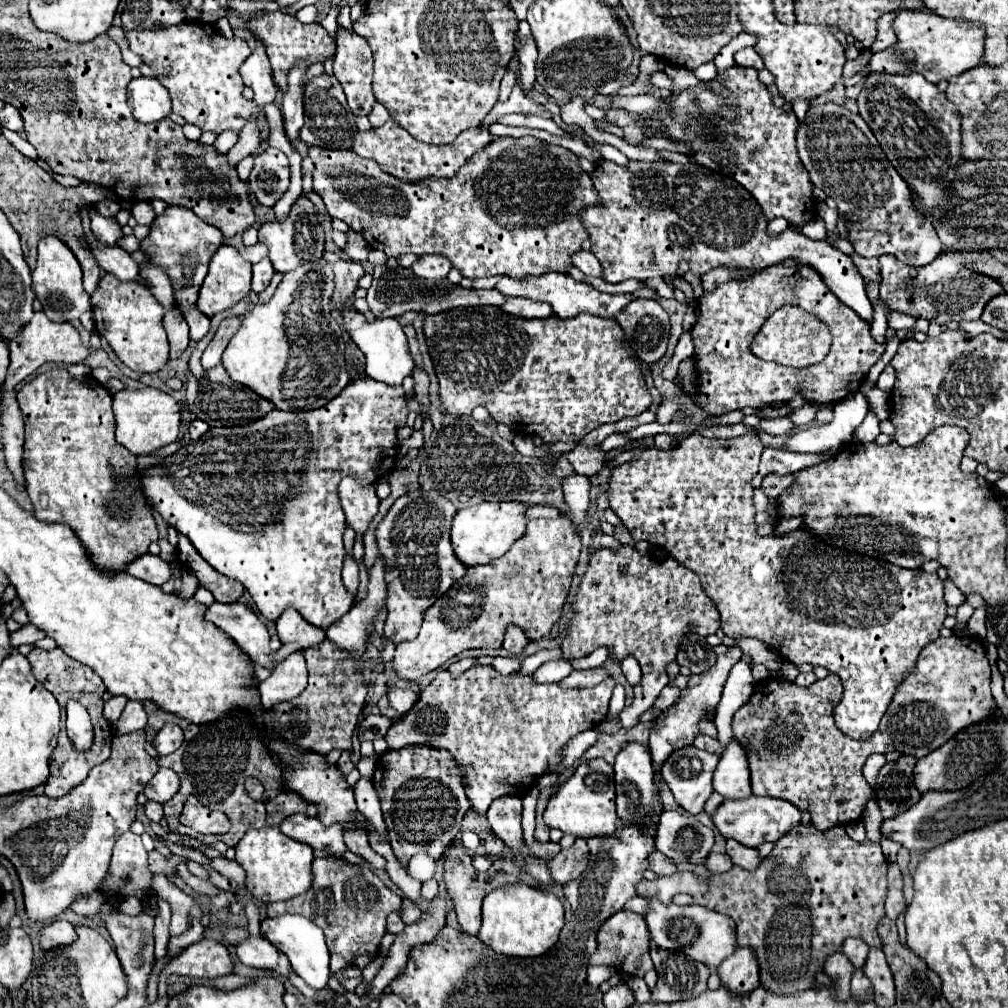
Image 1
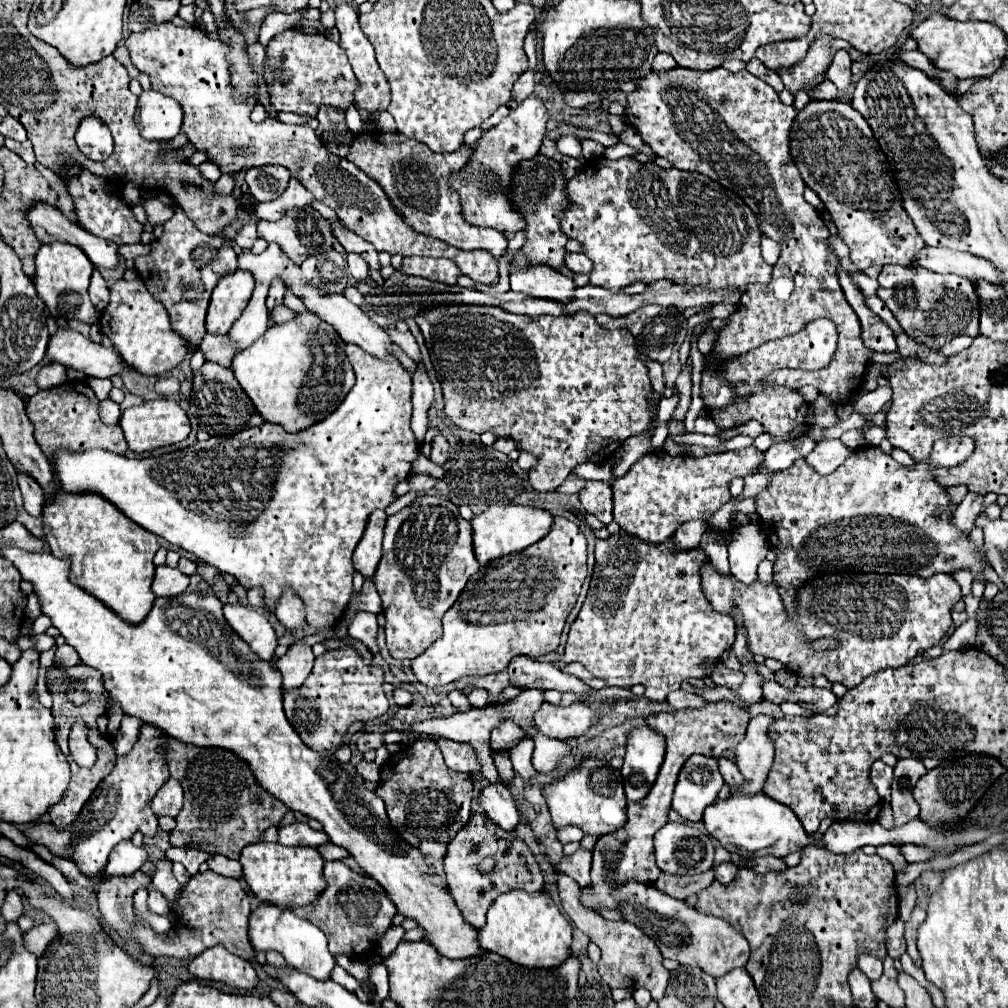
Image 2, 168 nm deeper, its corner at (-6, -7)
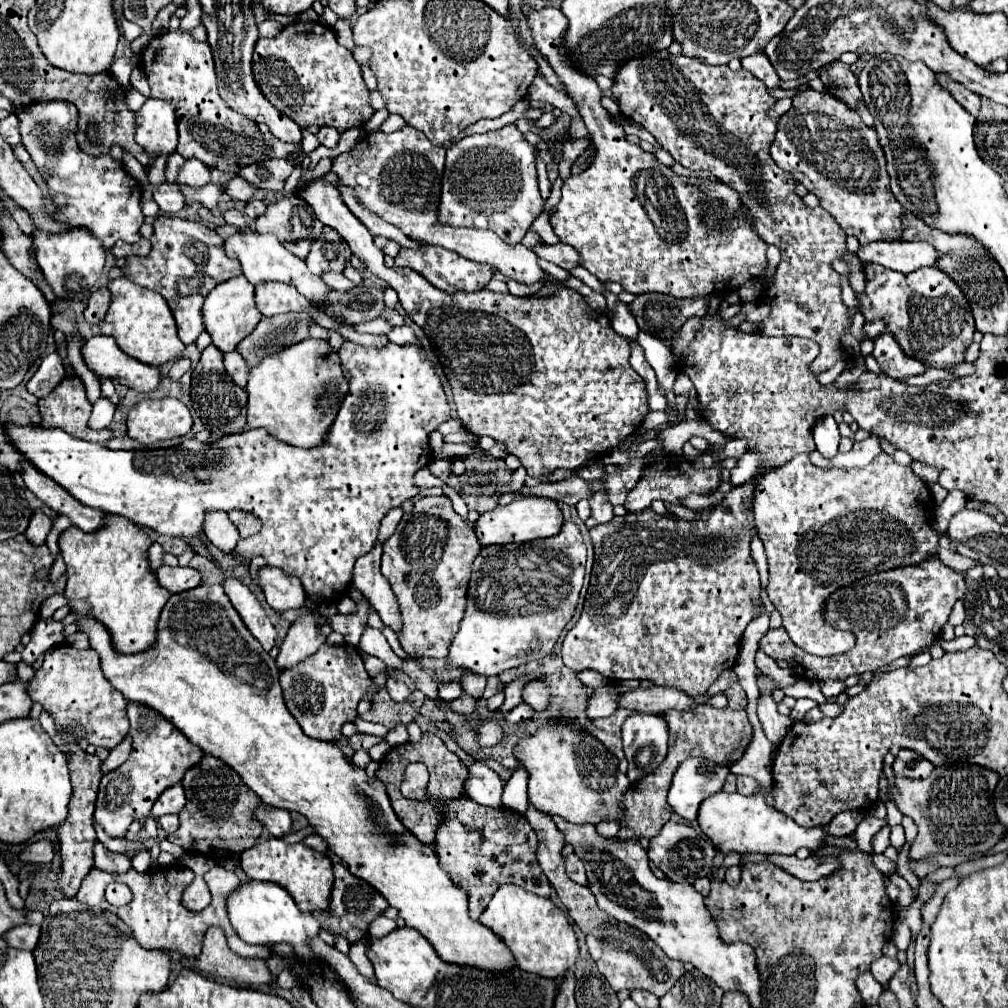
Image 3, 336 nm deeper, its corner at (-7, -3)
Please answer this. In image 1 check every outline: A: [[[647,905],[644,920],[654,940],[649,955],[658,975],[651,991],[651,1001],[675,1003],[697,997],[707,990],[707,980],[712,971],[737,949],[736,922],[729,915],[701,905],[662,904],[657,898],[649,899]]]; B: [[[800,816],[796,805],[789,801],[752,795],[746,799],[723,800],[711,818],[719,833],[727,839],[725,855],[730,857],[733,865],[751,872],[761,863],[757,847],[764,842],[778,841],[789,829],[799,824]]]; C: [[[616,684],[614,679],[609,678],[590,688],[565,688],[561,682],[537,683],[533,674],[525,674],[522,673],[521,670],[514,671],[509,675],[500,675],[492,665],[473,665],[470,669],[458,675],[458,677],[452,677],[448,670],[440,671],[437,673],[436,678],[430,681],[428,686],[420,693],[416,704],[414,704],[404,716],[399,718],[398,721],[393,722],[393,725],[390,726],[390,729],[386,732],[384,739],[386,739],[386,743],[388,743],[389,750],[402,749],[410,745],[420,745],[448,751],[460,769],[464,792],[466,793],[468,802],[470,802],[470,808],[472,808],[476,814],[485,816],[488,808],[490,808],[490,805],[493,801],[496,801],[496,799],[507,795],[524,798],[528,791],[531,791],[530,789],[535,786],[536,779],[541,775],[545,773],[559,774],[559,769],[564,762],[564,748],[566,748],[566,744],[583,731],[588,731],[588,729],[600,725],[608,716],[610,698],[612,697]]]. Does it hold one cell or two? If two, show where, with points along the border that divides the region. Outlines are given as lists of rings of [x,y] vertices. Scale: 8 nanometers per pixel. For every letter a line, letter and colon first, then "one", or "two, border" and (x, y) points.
A: two, border (654, 944), (664, 948), (680, 950), (703, 963), (711, 971)
B: two, border (727, 840), (733, 838), (745, 846), (756, 848)
C: one

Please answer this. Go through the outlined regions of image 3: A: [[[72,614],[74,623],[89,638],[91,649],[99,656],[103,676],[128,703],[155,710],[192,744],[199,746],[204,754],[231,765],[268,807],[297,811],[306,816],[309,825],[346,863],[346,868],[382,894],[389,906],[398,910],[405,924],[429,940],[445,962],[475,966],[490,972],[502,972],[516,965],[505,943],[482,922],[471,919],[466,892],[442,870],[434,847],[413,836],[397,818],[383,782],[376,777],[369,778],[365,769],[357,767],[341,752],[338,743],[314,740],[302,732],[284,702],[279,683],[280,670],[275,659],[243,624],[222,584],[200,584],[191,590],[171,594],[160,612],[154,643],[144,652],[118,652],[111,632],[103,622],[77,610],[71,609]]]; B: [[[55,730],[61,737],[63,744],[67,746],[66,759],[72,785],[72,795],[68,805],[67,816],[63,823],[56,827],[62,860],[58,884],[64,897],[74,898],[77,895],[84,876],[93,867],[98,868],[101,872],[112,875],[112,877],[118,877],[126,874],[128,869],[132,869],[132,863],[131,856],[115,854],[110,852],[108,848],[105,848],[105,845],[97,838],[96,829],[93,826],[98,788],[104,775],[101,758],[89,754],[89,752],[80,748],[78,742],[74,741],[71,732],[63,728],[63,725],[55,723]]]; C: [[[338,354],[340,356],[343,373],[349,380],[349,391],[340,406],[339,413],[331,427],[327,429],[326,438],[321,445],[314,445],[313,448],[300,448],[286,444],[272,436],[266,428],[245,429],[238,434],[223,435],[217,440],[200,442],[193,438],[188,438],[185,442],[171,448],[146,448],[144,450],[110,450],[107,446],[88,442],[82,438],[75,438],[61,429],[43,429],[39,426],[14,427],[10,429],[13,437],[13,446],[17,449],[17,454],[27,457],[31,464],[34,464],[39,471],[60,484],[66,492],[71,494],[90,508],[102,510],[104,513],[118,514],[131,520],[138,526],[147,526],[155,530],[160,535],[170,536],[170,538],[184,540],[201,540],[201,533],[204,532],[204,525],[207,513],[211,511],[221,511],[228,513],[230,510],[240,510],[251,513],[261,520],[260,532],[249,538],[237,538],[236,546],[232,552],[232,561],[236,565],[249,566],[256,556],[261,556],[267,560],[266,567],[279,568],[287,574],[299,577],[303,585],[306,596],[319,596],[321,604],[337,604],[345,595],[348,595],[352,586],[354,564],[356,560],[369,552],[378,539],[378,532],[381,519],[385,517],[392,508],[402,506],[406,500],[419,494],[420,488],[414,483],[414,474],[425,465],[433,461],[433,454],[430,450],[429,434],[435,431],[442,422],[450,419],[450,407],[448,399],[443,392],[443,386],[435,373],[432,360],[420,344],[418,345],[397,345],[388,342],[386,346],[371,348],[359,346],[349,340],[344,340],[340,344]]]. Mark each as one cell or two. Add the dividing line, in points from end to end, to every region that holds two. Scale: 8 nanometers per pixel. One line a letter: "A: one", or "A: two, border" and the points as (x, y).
A: one
B: two, border (97, 838), (92, 848), (94, 866)
C: one

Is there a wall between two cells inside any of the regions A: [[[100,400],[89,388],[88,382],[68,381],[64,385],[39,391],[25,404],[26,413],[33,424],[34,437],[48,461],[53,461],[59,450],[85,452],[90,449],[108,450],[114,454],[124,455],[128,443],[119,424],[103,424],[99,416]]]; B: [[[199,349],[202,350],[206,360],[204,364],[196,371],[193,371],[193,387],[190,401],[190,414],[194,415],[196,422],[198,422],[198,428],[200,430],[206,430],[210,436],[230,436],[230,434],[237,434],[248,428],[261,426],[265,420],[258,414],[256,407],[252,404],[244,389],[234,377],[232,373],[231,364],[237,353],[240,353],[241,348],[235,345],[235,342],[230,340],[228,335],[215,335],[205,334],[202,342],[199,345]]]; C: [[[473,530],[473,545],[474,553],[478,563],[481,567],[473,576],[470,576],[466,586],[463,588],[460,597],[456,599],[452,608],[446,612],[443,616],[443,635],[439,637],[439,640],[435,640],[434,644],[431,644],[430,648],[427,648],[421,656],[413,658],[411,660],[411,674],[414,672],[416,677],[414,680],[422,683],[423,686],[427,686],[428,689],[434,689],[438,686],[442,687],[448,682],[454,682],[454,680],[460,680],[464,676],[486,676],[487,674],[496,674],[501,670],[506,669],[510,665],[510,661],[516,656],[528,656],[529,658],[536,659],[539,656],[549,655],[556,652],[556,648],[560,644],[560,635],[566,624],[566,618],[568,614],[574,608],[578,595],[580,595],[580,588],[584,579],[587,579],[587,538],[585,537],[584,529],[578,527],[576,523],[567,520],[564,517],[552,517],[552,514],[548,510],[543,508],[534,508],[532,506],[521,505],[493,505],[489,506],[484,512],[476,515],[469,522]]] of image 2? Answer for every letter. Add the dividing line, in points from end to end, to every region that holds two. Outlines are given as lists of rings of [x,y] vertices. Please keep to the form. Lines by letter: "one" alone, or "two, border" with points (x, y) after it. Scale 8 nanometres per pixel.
A: one
B: two, border (206, 360), (215, 361), (230, 368)
C: two, border (554, 517), (551, 527), (540, 539), (523, 549), (507, 553), (481, 565)

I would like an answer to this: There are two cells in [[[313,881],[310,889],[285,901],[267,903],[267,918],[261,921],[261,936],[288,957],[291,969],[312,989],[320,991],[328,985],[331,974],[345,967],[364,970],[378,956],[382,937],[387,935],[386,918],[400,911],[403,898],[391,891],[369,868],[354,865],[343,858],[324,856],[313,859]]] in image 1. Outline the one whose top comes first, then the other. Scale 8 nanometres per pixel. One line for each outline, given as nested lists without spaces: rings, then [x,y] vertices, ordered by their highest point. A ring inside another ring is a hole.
[[[324,856],[313,859],[310,889],[285,901],[267,903],[267,917],[286,913],[303,915],[324,930],[330,951],[331,974],[345,967],[364,970],[378,956],[382,937],[387,935],[386,918],[400,911],[403,898],[391,891],[369,868],[354,865],[343,858]]]
[[[286,913],[274,918],[267,917],[261,921],[261,936],[268,939],[278,951],[288,957],[291,969],[304,979],[312,989],[320,991],[328,985],[331,977],[330,951],[326,941],[324,930],[317,926],[314,921],[303,915]]]

